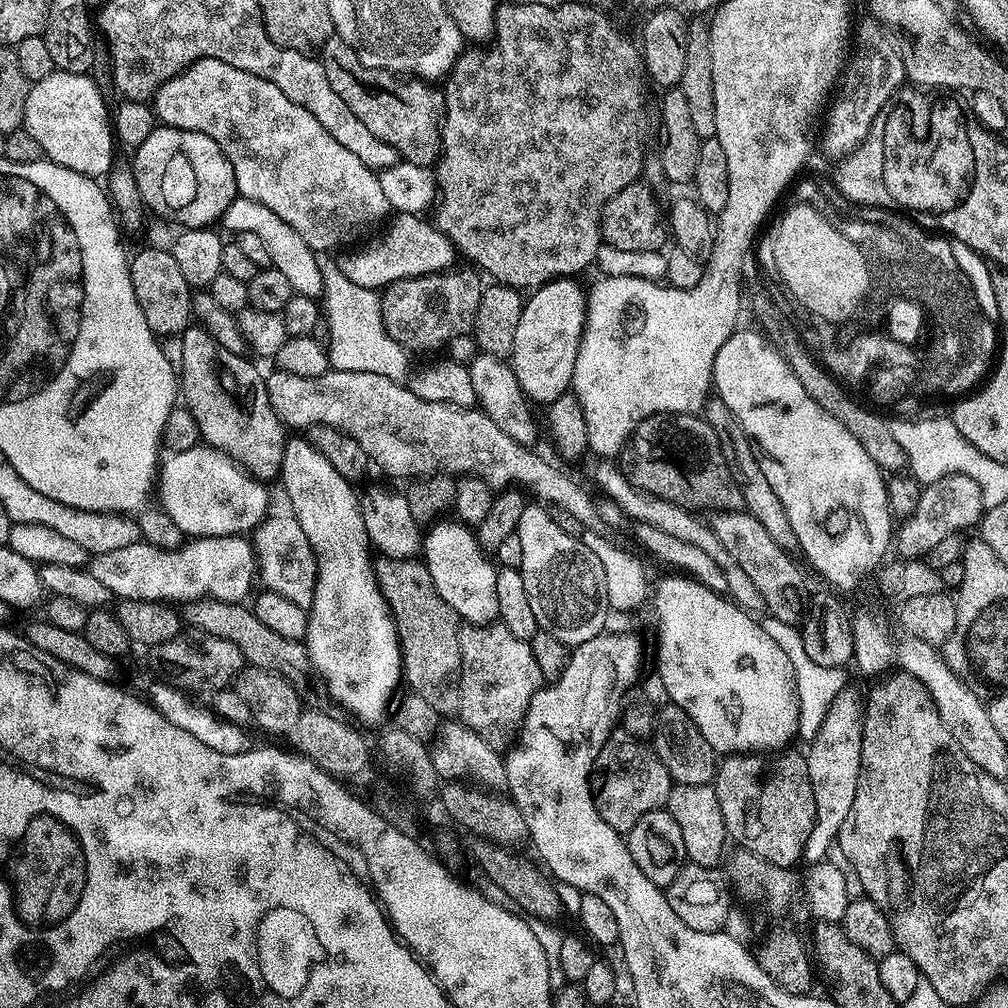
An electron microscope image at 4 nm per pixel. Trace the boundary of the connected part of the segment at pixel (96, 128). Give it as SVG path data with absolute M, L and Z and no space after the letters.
M57 70L35 81L28 90L22 128L38 141L52 163L83 176L104 178L114 167L114 128L110 123L110 108L104 105L104 96L92 78L88 74L79 76Z

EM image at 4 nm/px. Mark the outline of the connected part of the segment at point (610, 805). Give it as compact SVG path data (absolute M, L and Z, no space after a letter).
M623 730L610 734L610 738L602 746L595 767L604 771L600 780L600 788L595 789L594 799L598 814L615 832L626 834L642 818L642 814L650 814L656 808L664 808L674 781L662 766L662 762L643 739L637 738Z

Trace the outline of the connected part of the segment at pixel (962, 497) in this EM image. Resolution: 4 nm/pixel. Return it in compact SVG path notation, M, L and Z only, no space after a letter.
M965 476L942 478L921 491L918 510L914 510L913 516L899 525L898 535L894 540L895 551L897 548L900 551L897 553L906 560L927 557L928 552L934 550L938 542L942 542L942 538L963 533L963 528L975 529L985 511L982 490L978 490L978 482L974 482L974 478Z

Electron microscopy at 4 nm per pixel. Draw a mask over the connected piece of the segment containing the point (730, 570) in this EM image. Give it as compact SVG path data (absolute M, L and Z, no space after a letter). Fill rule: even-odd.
M619 467L604 468L597 474L596 480L600 483L600 488L625 512L626 515L637 521L643 521L652 524L657 528L665 531L665 533L674 534L683 542L690 542L693 546L701 547L707 554L714 558L714 562L721 567L722 574L726 576L726 586L728 587L727 595L731 597L735 603L741 608L753 613L760 614L765 611L764 599L762 594L758 594L757 587L754 582L746 574L746 570L742 570L742 566L738 566L738 562L734 562L734 554L730 554L730 550L726 550L726 546L722 544L714 534L714 530L707 523L704 524L697 513L678 506L674 502L666 502L657 496L651 496L648 492L638 491L627 475ZM620 471L620 472L619 472Z

